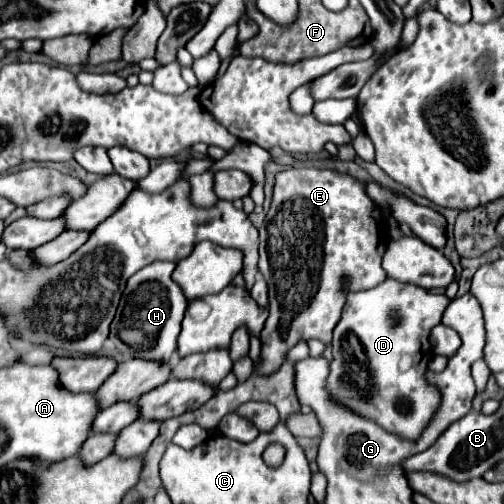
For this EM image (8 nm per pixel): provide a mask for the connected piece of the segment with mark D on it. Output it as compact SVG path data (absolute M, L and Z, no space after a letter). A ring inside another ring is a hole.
M387 278L383 284L371 290L349 292L347 306L343 308L341 320L333 330L333 360L329 364L327 376L329 398L335 404L351 408L363 418L375 420L383 430L395 436L401 436L411 442L419 440L423 428L427 428L429 420L433 420L433 412L437 412L441 404L439 390L435 390L435 384L425 380L425 372L429 370L429 360L433 356L433 352L427 352L425 348L431 348L429 332L441 322L441 316L447 306L449 300L445 294L433 294L415 284L403 284L393 278Z

